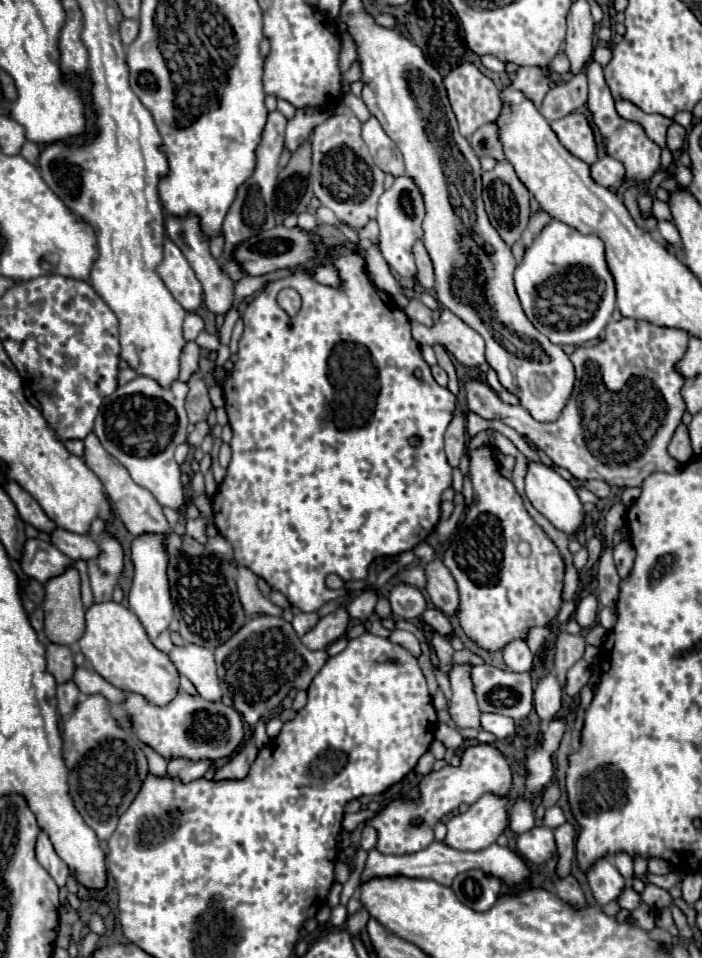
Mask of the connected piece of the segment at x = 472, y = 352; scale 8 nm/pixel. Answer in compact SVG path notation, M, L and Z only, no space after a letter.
M449 309L431 327L411 323L412 336L419 345L443 345L461 365L479 367L485 363L485 341Z

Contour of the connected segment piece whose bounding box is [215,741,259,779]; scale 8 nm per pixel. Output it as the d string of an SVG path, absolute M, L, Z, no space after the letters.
M247 741L215 775L215 779L241 779L245 777L245 773L249 771L249 765L255 761L257 757L257 745L253 741Z

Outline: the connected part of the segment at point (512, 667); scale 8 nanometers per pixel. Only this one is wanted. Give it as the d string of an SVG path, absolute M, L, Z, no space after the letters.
M521 639L511 641L503 649L503 661L509 667L509 671L513 671L513 673L525 673L525 671L529 671L533 659L535 659L535 655L529 651L527 643L521 641Z

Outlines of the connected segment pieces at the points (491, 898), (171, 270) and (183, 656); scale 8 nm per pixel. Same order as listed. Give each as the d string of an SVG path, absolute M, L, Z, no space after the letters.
M477 869L459 873L451 885L457 899L475 911L487 911L499 897L501 881L493 875L481 873Z
M169 239L165 241L165 257L157 267L163 283L185 311L195 311L203 301L203 289L185 255Z
M183 645L173 647L169 657L179 669L179 673L185 675L195 685L195 689L203 699L221 701L221 687L211 649L199 645Z

